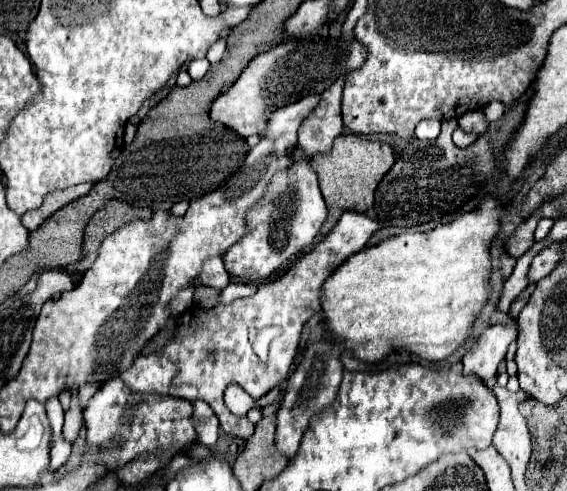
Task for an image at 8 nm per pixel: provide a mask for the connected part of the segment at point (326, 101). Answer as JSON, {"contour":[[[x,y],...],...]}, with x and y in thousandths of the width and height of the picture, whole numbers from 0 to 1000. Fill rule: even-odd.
{"contour":[[[607,157],[589,165],[568,189],[561,218],[536,242],[526,263],[526,295],[540,316],[575,312],[586,299],[586,287],[603,271],[603,234],[600,234],[600,198],[603,198]]]}

